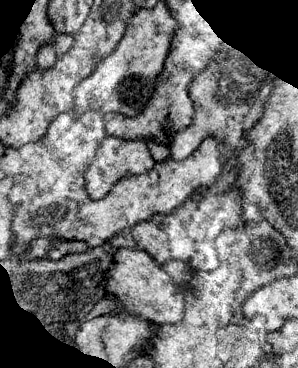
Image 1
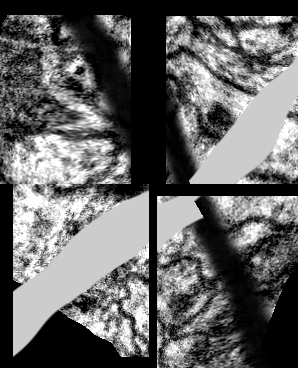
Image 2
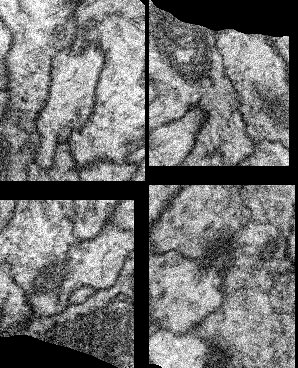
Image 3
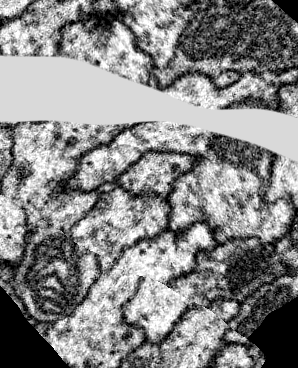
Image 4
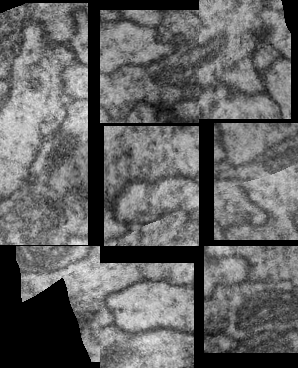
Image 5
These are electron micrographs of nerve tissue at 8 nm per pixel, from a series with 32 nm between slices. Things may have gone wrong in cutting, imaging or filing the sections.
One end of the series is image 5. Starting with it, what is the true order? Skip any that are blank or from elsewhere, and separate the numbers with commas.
5, 4, 3, 2, 1

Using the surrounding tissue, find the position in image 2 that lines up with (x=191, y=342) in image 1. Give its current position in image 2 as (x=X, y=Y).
(x=49, y=213)

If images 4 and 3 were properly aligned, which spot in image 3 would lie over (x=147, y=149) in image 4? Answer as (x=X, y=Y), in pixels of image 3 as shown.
(x=116, y=223)

